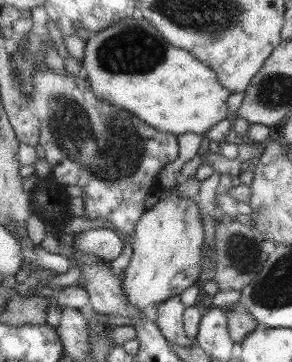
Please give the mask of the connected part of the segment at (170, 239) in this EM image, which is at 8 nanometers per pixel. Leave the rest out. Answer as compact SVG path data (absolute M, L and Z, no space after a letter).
M165 190L166 196L136 222L133 255L122 283L128 302L142 311L196 285L203 270L204 228L199 207L194 199L167 195L167 191L170 190Z

